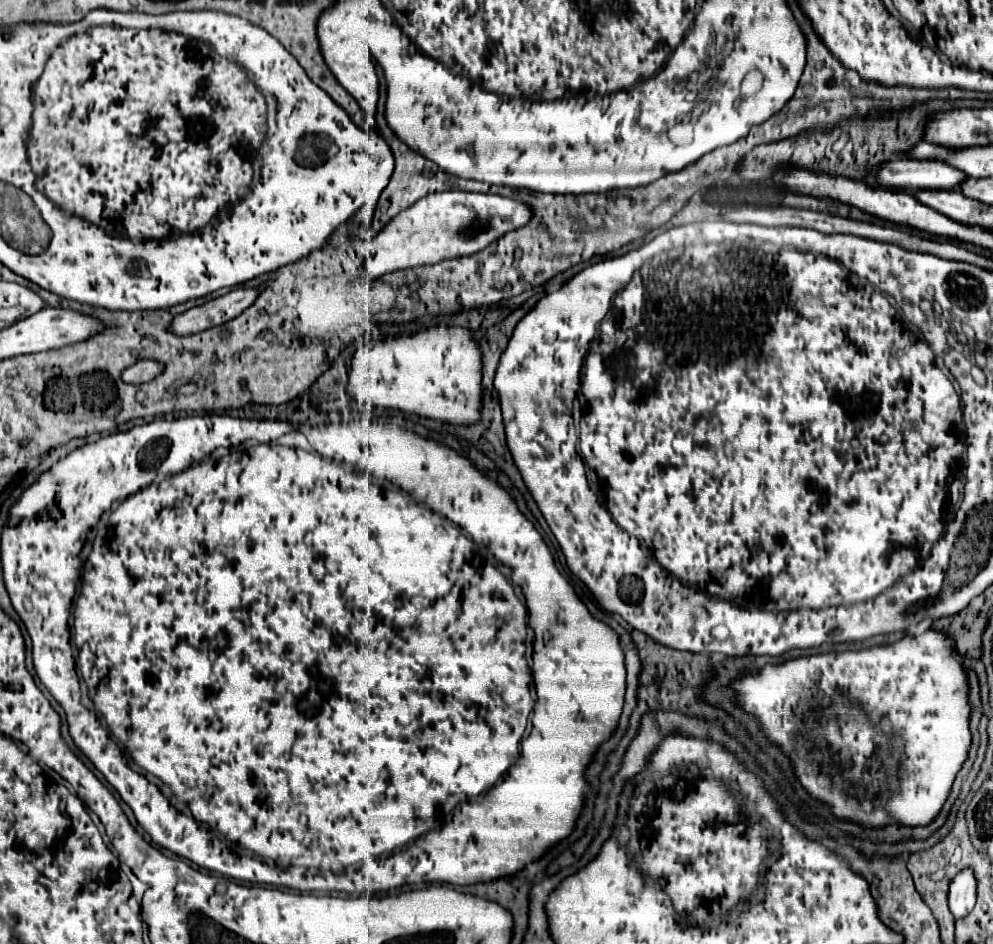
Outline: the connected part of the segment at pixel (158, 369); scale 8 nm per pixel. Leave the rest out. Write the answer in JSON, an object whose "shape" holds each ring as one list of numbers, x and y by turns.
{"shape":[[140,360,140,362,132,364,132,366,128,366,122,372,122,378,128,384,144,384,144,382,154,380,162,372,164,372,164,364,162,362,156,362,156,360]]}

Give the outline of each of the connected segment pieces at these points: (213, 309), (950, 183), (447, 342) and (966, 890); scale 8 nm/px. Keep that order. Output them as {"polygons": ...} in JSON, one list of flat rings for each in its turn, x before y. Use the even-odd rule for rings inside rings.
{"polygons":[[[262,286,252,288,236,288,216,300,210,300,202,306,190,308,184,314,178,314,172,322,172,332,176,334,196,334,200,330,224,324,238,314,242,314,248,306,256,302,256,298,262,294]],[[912,160,882,164,876,172,876,182,884,188,908,188,908,190,956,190,968,180,968,176,942,160]],[[430,328,390,342,360,344,350,366,348,392,370,406,398,408,404,412,474,424,480,420,480,348,468,328]],[[972,866,962,868,950,884,950,912,954,918,962,918,968,910,974,908,976,902,976,874]]]}

